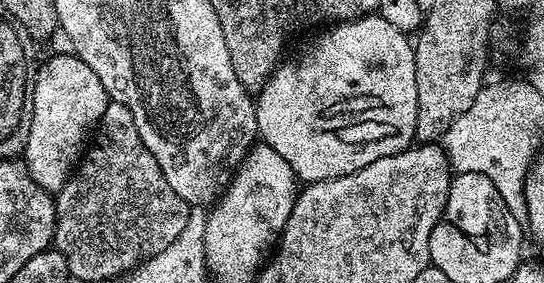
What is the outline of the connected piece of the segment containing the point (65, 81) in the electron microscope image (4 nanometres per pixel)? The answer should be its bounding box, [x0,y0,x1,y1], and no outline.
[22,53,110,193]

